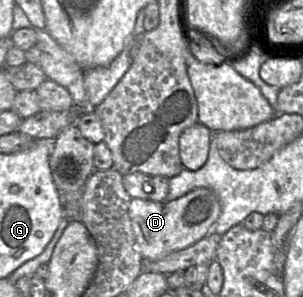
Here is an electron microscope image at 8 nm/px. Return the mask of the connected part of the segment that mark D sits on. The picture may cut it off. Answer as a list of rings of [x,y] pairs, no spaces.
[[[196,188],[170,202],[154,202],[132,198],[128,215],[135,236],[136,248],[144,260],[155,261],[169,253],[185,249],[205,236],[221,214],[221,203],[209,188]]]

